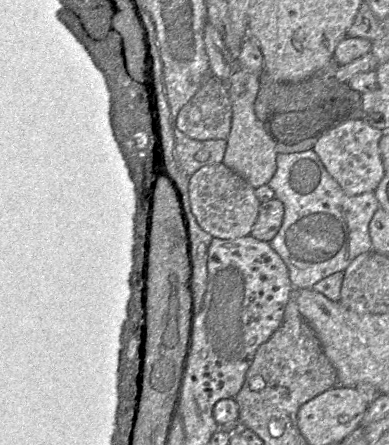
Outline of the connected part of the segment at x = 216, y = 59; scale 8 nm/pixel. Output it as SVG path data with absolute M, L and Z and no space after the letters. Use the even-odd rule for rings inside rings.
M212 23L205 27L204 42L212 75L228 80L236 70L238 58L227 48L222 34Z

